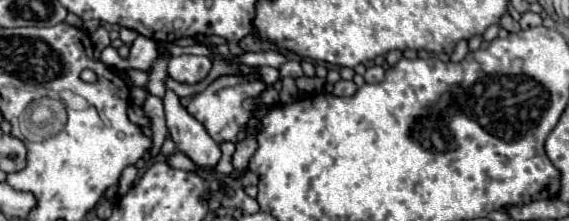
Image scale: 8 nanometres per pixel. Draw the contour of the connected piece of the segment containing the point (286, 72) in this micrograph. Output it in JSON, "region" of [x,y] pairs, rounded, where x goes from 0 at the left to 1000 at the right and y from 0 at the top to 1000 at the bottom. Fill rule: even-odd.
{"region":[[[503,276],[499,294],[489,303],[489,330],[492,330],[496,357],[499,357],[499,348],[513,348],[513,357],[520,357],[520,348],[531,348],[531,339],[534,339],[534,330],[531,330],[531,303],[527,303],[524,276]]]}

